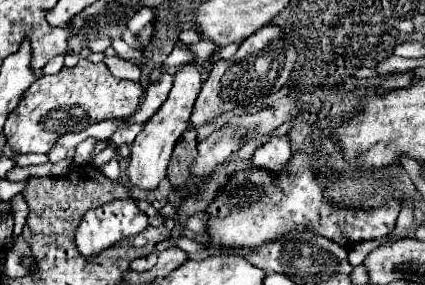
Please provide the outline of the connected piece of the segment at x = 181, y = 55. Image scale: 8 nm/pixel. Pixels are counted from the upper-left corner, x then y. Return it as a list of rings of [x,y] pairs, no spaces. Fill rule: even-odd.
[[[187,46],[174,47],[172,52],[168,55],[162,66],[180,66],[190,62],[196,62],[196,55],[191,52]]]

